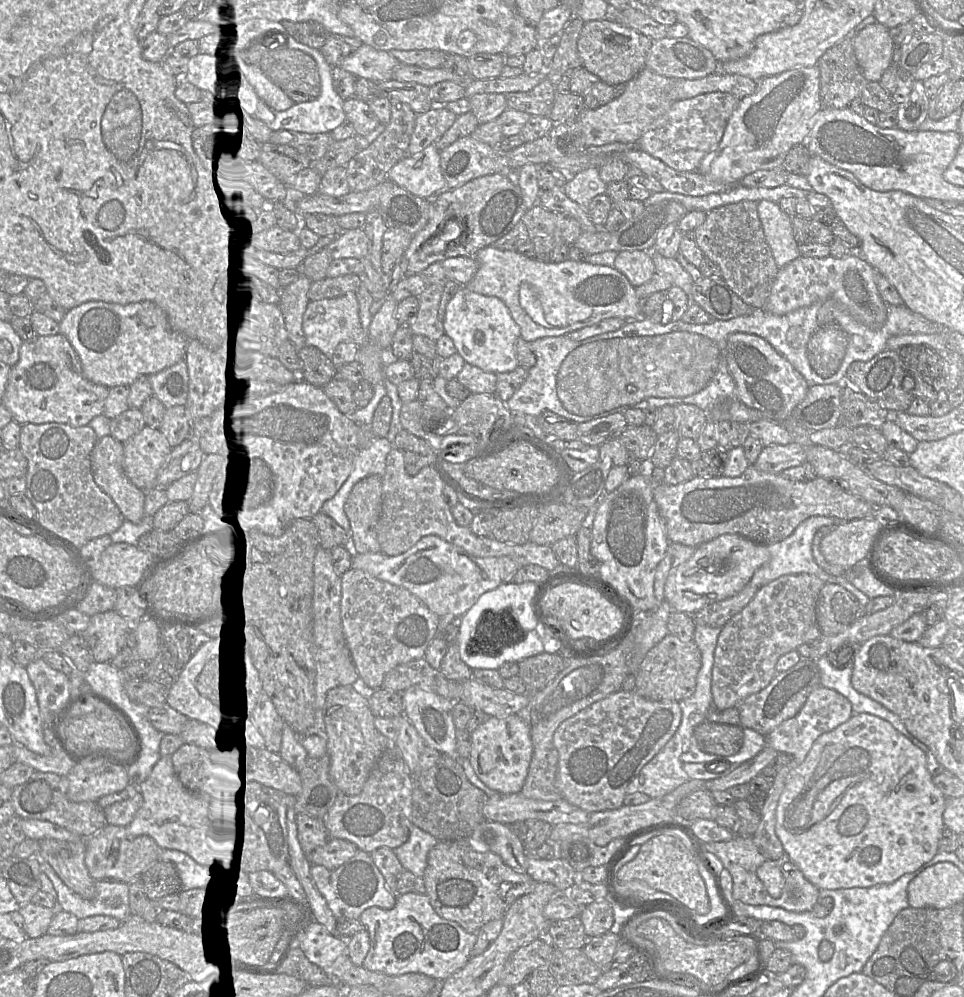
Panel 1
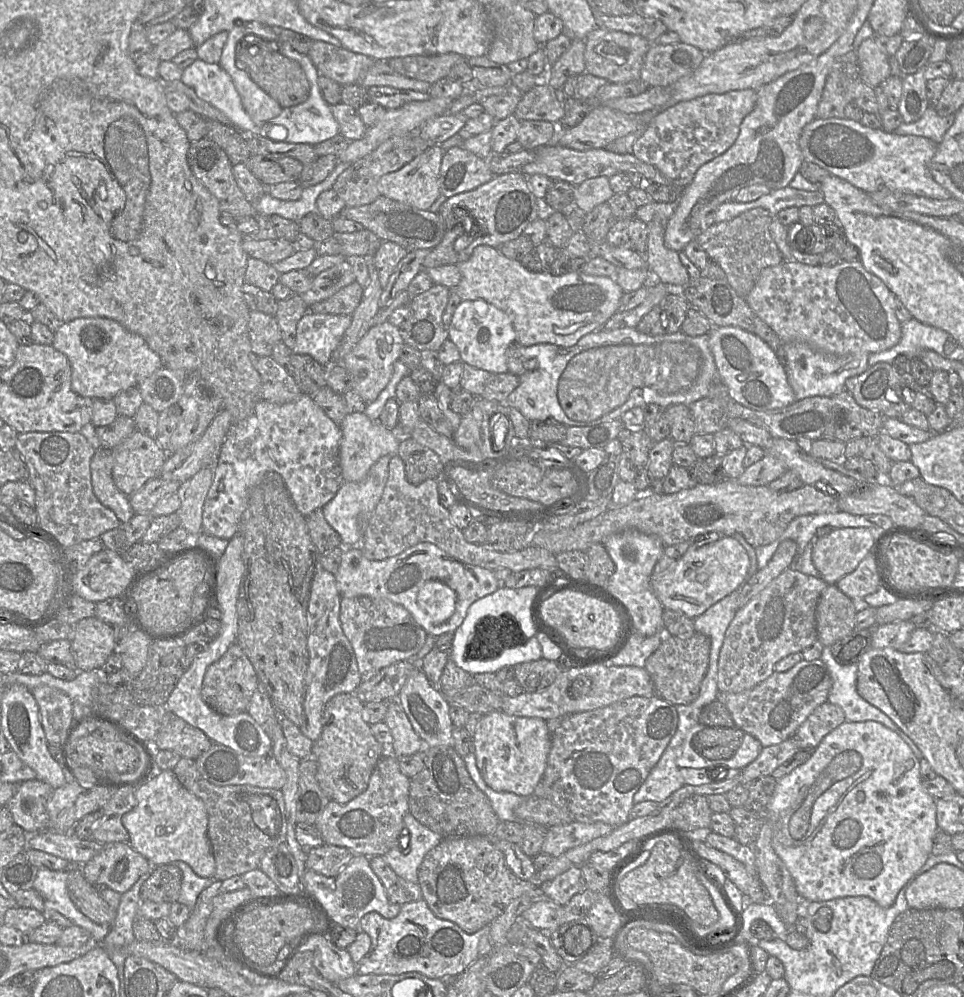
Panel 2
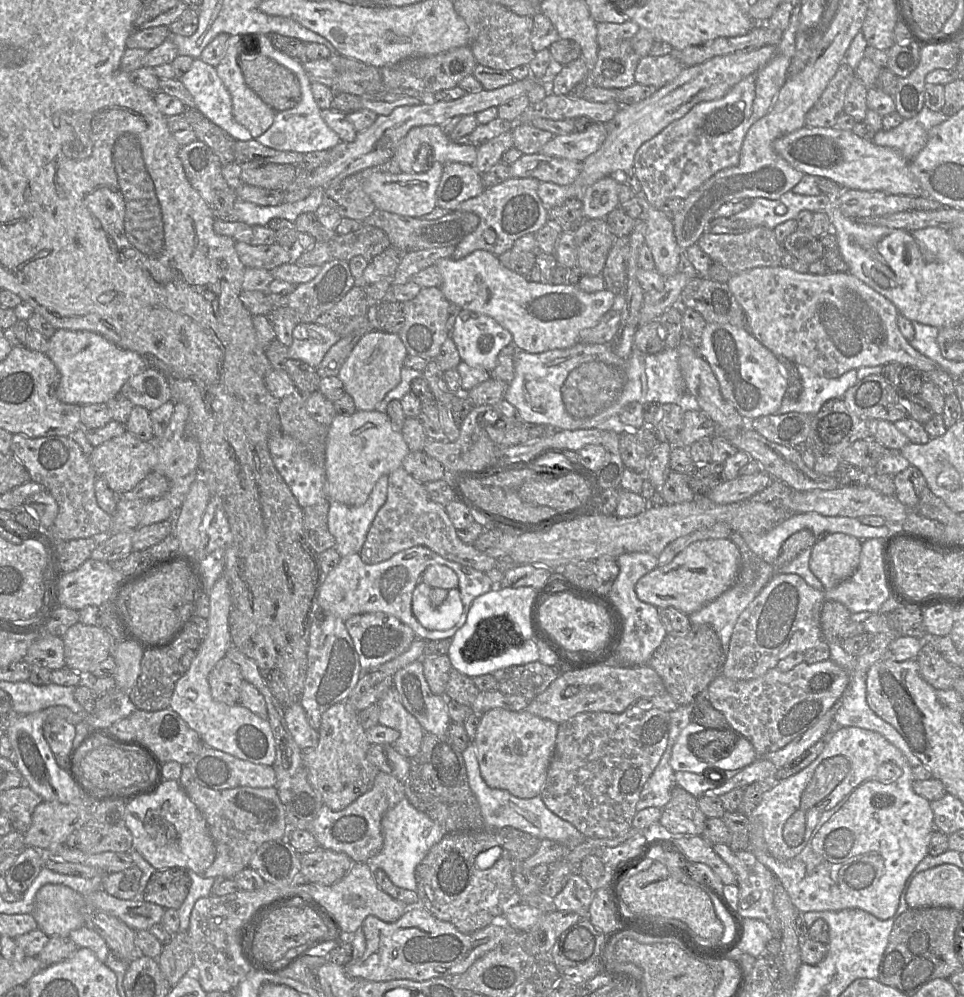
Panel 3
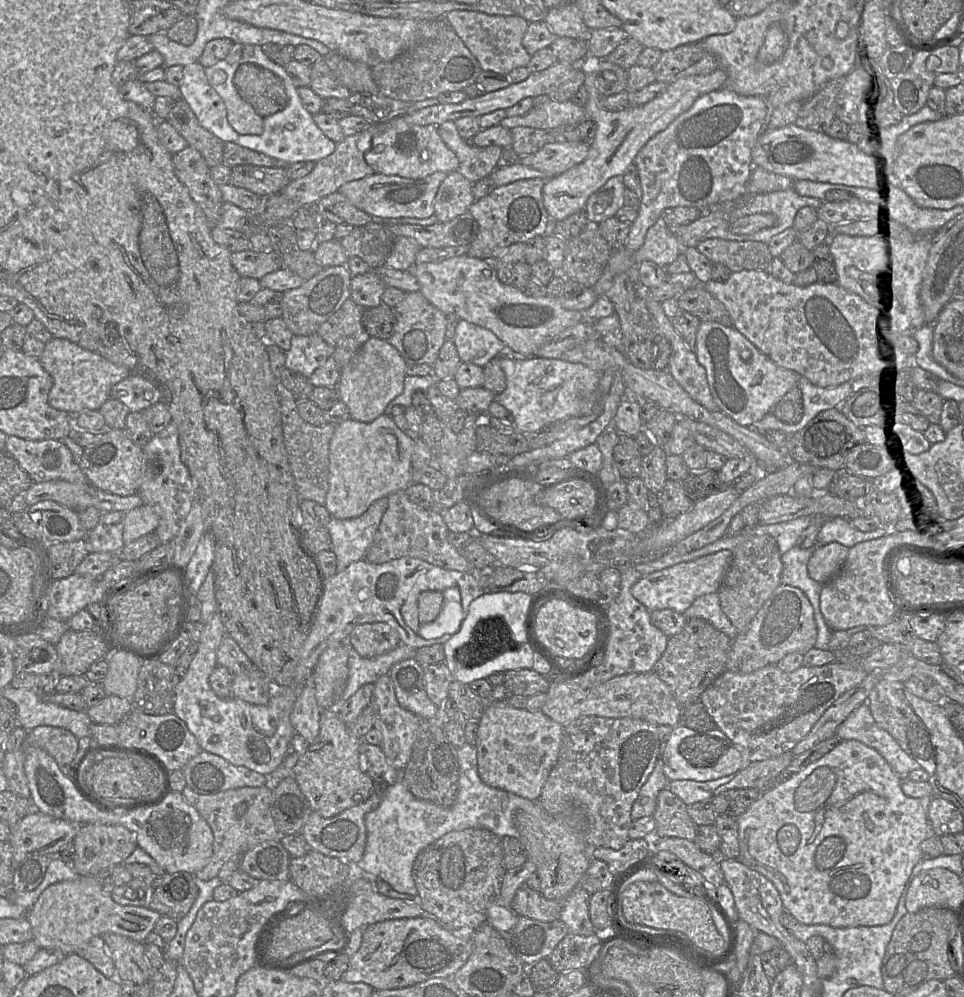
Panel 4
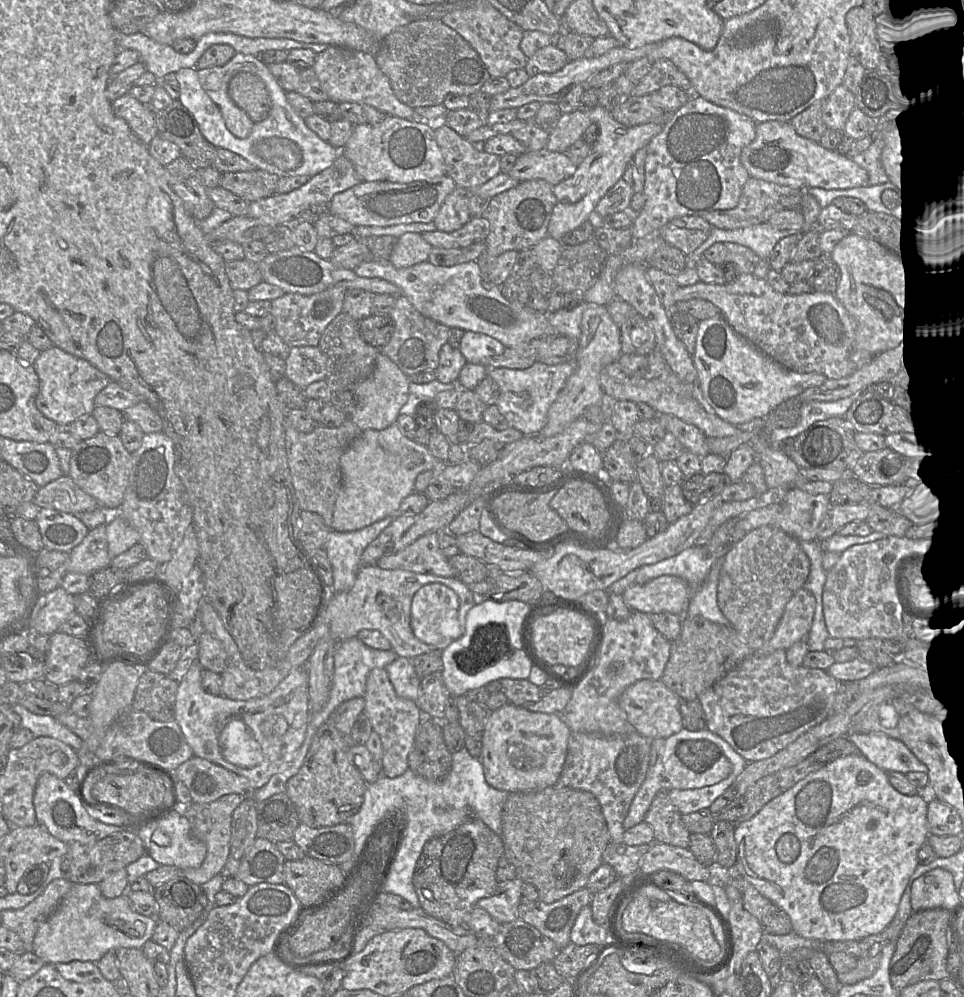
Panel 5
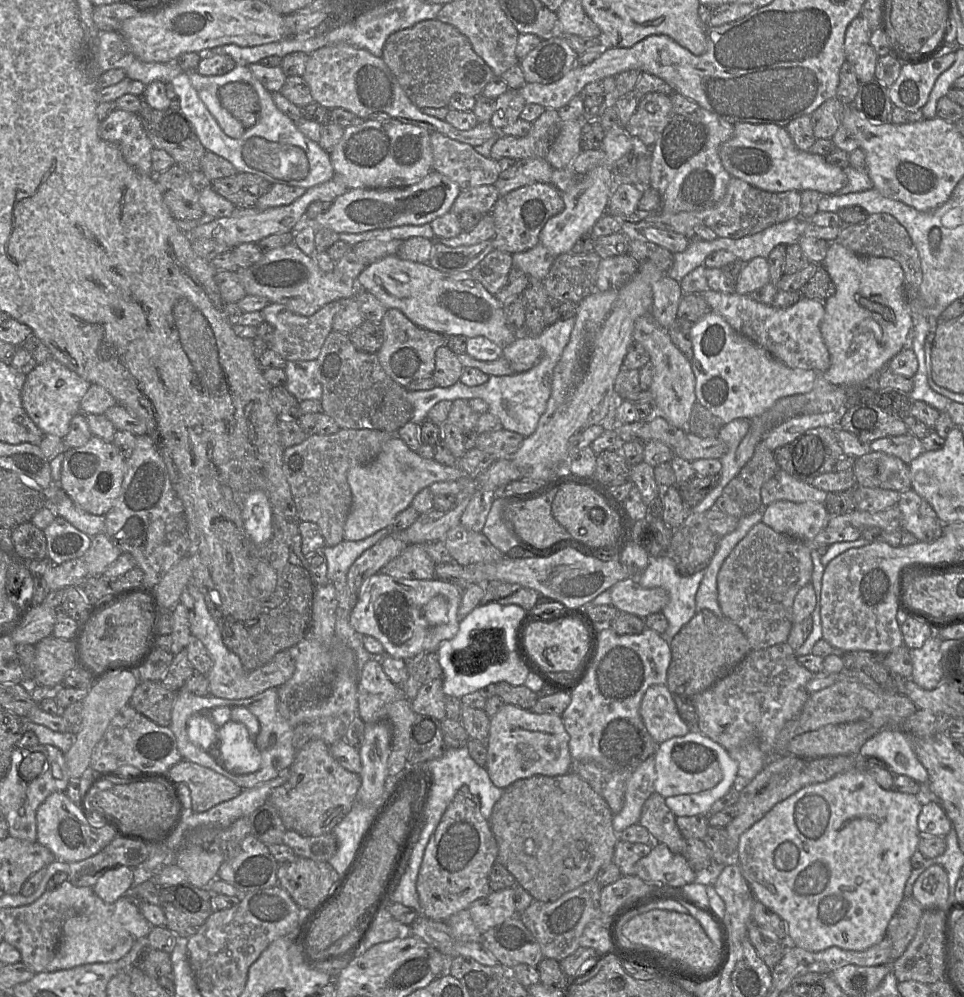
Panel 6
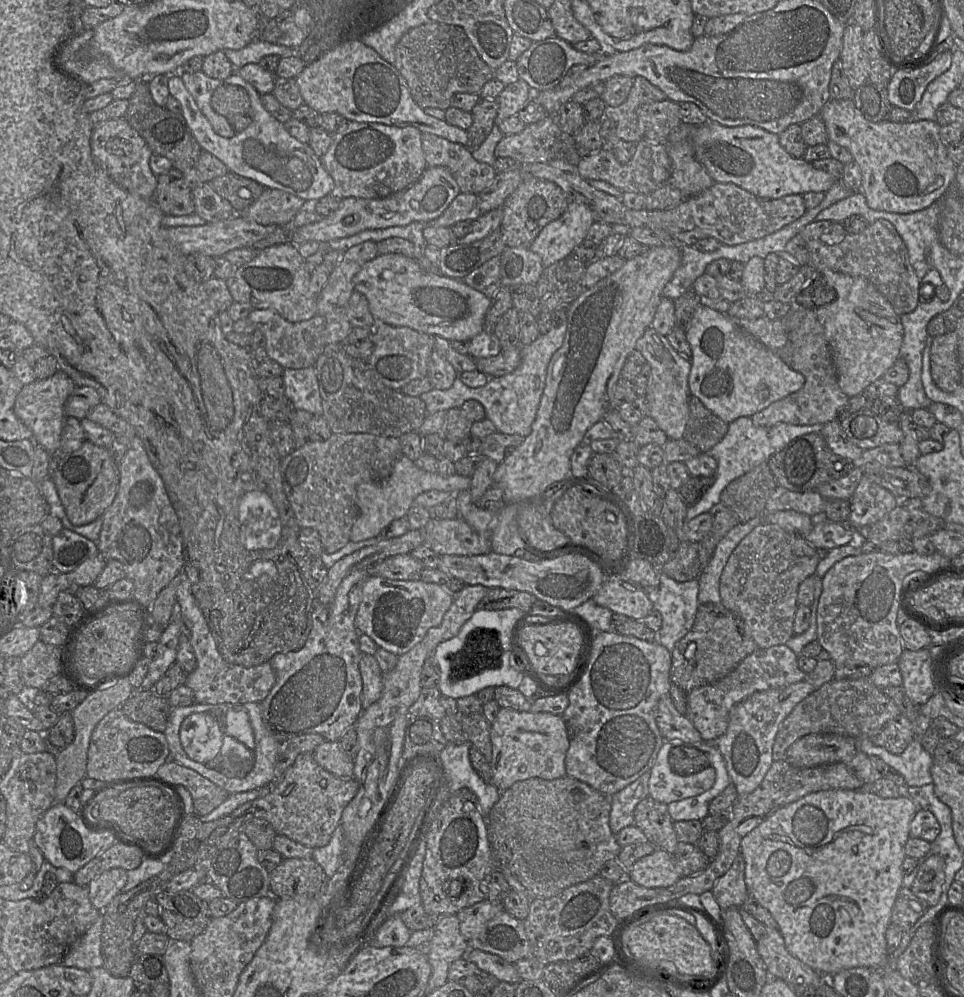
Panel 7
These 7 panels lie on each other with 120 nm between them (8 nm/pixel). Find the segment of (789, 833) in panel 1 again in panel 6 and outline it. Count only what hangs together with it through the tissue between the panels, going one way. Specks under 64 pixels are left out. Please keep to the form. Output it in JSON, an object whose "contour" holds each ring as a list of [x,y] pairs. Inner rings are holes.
{"contour":[[[866,771],[839,774],[825,782],[807,785],[777,803],[761,820],[740,836],[735,862],[739,864],[755,899],[786,922],[789,944],[811,952],[823,951],[833,946],[844,950],[864,951],[883,940],[888,924],[904,898],[905,885],[913,870],[911,857],[917,850],[920,839],[918,816],[922,807],[916,795],[885,790]]]}

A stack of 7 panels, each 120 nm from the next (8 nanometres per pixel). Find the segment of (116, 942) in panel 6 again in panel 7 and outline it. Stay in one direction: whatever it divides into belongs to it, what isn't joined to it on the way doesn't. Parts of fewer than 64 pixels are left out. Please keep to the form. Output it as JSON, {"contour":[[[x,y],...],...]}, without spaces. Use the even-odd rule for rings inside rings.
{"contour":[[[102,913],[86,933],[67,950],[61,963],[68,967],[90,970],[103,967],[102,932],[104,920]]]}

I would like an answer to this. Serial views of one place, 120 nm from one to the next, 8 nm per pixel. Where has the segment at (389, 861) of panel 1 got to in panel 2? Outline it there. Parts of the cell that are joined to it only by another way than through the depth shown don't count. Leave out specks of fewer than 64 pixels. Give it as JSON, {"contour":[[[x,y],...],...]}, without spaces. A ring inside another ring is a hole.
{"contour":[[[382,856],[370,858],[370,866],[383,884],[388,899],[398,905],[422,899],[422,891],[418,883],[412,883],[399,877],[384,861]]]}

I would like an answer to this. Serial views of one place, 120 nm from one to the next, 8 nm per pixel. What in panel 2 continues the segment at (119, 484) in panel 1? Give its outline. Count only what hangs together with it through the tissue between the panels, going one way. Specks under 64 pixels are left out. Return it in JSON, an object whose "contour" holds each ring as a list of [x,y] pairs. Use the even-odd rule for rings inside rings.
{"contour":[[[97,449],[90,463],[92,489],[101,504],[111,509],[121,523],[126,523],[135,513],[129,497],[114,483],[112,466],[111,449]]]}

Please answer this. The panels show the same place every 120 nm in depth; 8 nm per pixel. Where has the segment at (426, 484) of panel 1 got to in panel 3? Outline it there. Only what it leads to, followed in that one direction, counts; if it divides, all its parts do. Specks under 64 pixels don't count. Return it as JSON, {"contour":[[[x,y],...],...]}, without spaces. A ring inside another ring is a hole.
{"contour":[[[401,466],[388,475],[387,499],[369,528],[360,551],[360,558],[366,564],[378,564],[402,550],[415,546],[425,546],[449,561],[485,573],[492,569],[504,572],[516,566],[510,557],[494,558],[480,552],[474,545],[462,542],[445,507],[432,501],[425,489],[425,484],[412,478]]]}

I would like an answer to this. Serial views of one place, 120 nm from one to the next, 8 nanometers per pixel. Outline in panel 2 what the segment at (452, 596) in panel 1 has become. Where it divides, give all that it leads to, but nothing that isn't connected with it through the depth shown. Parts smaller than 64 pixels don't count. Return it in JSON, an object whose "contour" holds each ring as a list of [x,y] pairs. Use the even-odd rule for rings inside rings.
{"contour":[[[429,542],[418,543],[399,555],[381,561],[367,559],[360,548],[345,549],[334,576],[342,597],[367,596],[388,599],[408,610],[426,633],[433,636],[454,633],[463,623],[473,602],[504,586],[504,582],[499,582],[493,571],[459,561]],[[428,580],[439,580],[456,593],[455,611],[443,623],[433,622],[417,603],[417,594]]]}

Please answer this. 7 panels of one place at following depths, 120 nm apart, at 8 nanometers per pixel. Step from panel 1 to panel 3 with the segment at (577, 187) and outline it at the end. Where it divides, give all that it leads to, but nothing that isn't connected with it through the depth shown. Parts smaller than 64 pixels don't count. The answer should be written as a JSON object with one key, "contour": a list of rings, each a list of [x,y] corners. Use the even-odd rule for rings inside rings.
{"contour":[[[606,176],[589,186],[581,196],[585,219],[605,219],[618,207],[618,180]]]}

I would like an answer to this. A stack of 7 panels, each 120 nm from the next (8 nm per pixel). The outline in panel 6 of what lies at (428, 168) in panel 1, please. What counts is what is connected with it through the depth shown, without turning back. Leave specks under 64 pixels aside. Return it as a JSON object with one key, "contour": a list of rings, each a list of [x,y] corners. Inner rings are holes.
{"contour":[[[432,170],[421,181],[410,186],[390,189],[348,189],[338,196],[331,208],[318,216],[313,225],[341,233],[362,233],[403,225],[423,225],[449,212],[461,189],[447,176]]]}

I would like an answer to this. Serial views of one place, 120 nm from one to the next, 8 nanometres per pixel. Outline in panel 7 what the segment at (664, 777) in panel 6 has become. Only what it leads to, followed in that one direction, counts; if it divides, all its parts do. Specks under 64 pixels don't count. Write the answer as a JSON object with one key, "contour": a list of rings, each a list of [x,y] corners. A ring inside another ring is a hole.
{"contour":[[[664,741],[650,770],[649,779],[649,795],[667,805],[704,793],[714,785],[716,779],[712,766],[692,776],[674,773],[668,763],[668,754],[673,747],[673,742]]]}

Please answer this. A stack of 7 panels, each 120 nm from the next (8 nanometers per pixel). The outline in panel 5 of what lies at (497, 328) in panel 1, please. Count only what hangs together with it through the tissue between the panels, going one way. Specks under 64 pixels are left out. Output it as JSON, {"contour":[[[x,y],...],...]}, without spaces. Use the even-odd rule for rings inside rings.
{"contour":[[[465,331],[459,350],[468,363],[481,363],[485,358],[501,355],[505,346],[486,334]]]}

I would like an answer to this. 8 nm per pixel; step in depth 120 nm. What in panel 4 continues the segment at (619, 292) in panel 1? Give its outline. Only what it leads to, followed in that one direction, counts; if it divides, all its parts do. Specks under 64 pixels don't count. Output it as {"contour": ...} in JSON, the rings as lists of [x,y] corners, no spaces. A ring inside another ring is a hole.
{"contour":[[[468,255],[415,264],[409,271],[416,277],[419,291],[432,305],[446,315],[455,314],[459,319],[492,331],[519,357],[534,356],[543,344],[582,320],[596,321],[615,313],[613,304],[605,296],[598,296],[584,311],[565,309],[558,297],[527,296],[522,290],[501,283],[485,260]],[[485,269],[491,269],[490,277],[484,276]]]}

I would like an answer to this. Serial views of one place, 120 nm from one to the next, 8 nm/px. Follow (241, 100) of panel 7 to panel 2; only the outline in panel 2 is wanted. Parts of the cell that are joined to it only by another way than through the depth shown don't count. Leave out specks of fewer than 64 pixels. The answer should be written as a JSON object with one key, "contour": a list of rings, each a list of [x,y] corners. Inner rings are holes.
{"contour":[[[246,41],[243,50],[238,53],[238,58],[250,78],[282,108],[296,106],[308,99],[310,83],[305,71],[298,62],[284,56],[278,50],[260,47],[251,50],[249,41]]]}

